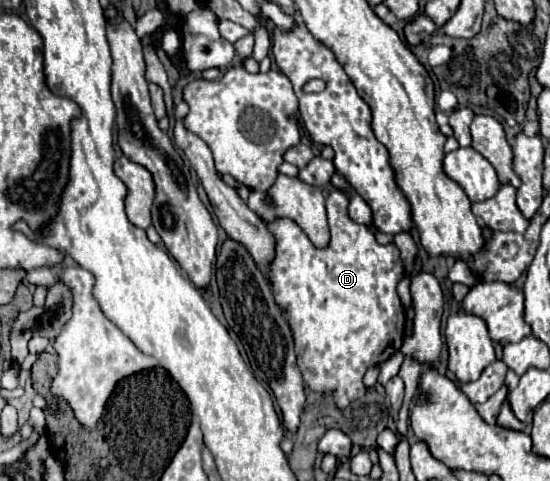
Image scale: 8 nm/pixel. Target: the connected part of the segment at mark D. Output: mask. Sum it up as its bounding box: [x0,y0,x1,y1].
[268,190,404,408]

